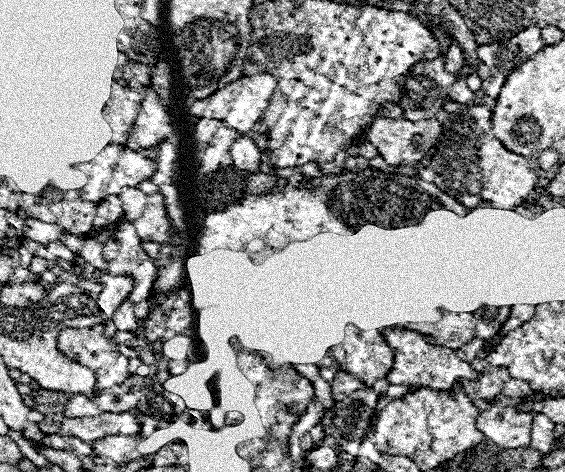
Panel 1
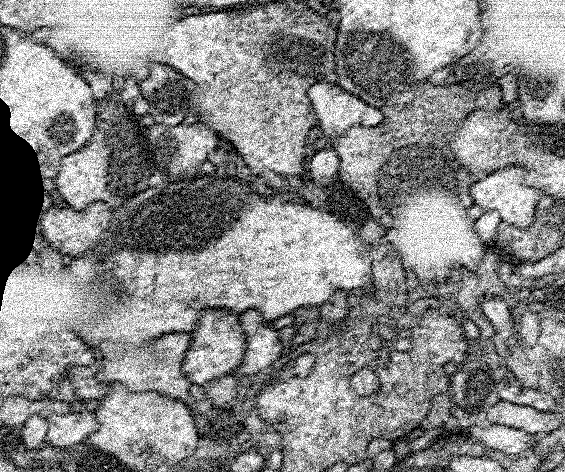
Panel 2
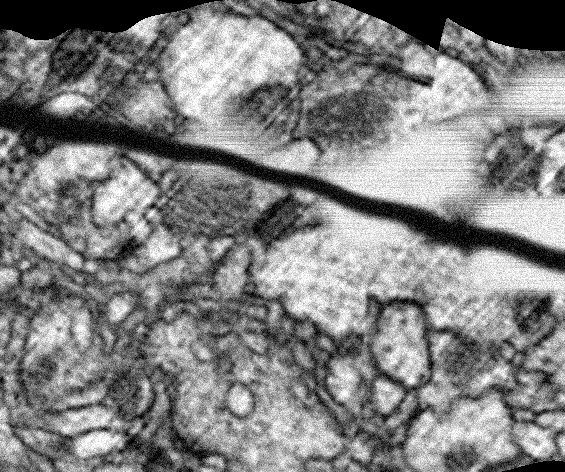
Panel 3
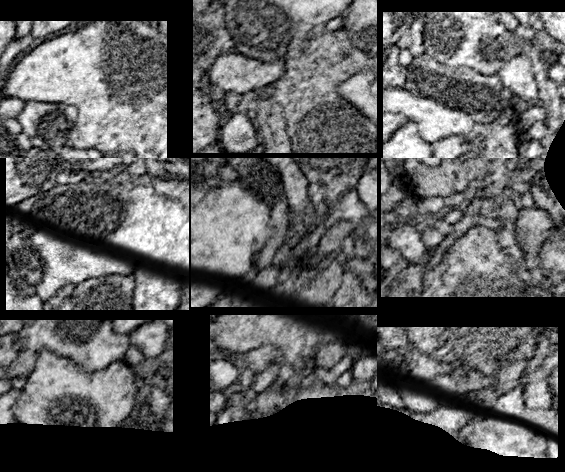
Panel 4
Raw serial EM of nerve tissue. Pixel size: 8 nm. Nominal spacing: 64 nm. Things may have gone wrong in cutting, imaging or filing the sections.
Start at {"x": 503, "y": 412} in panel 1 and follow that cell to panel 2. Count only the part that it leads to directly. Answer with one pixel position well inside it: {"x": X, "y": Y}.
{"x": 62, "y": 431}

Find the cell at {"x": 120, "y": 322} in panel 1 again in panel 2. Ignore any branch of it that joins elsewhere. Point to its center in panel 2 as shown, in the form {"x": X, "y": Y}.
{"x": 483, "y": 326}

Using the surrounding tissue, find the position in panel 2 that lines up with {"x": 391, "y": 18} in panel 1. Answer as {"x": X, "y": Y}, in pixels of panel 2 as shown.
{"x": 201, "y": 23}

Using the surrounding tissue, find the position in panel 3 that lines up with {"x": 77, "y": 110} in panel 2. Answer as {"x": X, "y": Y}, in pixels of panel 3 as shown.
{"x": 553, "y": 166}

